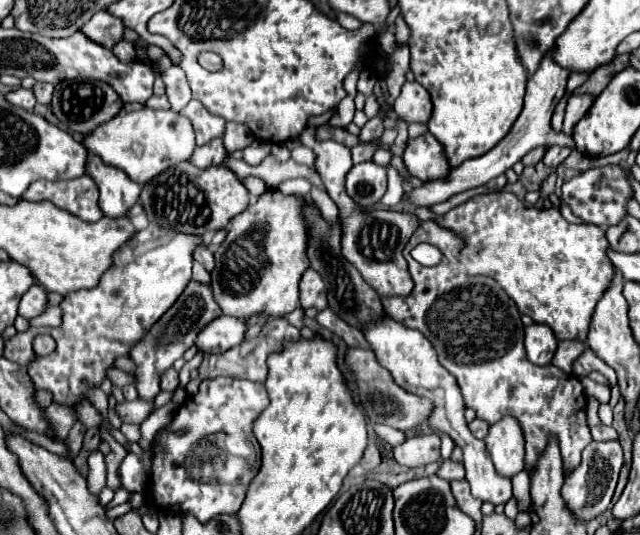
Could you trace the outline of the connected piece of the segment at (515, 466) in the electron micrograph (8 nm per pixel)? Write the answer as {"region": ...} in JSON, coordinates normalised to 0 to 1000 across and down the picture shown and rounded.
{"region":[[[786,779],[783,787],[770,791],[758,828],[777,884],[802,892],[820,877],[820,821],[805,779]]]}

